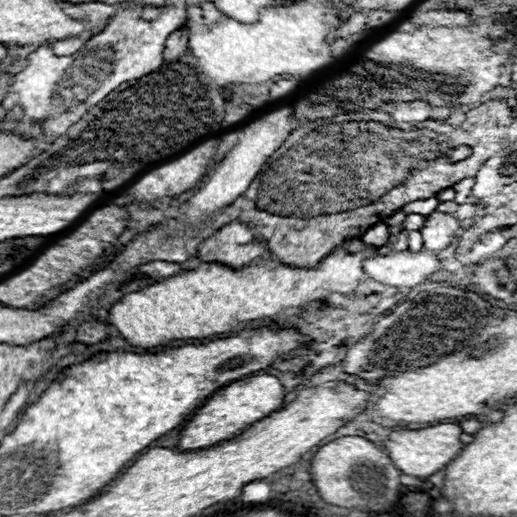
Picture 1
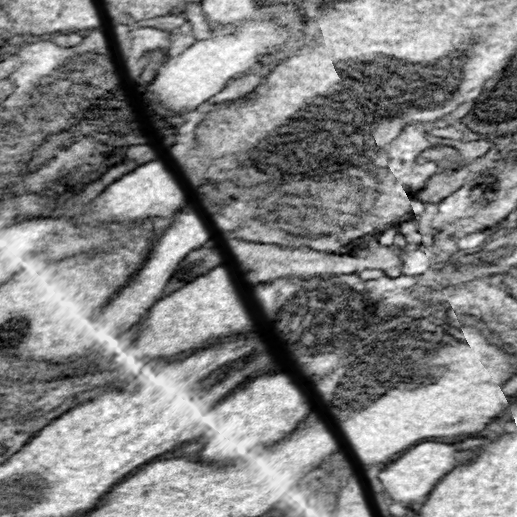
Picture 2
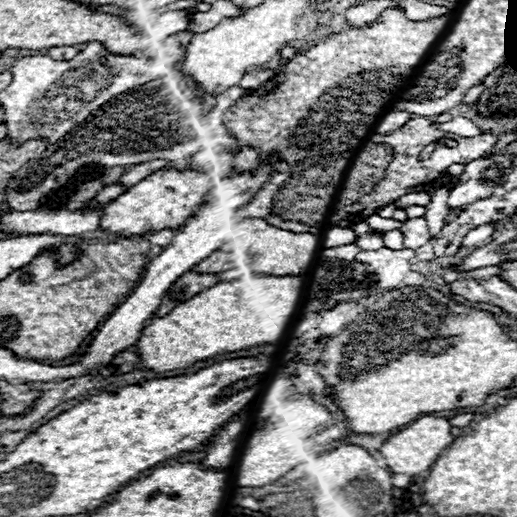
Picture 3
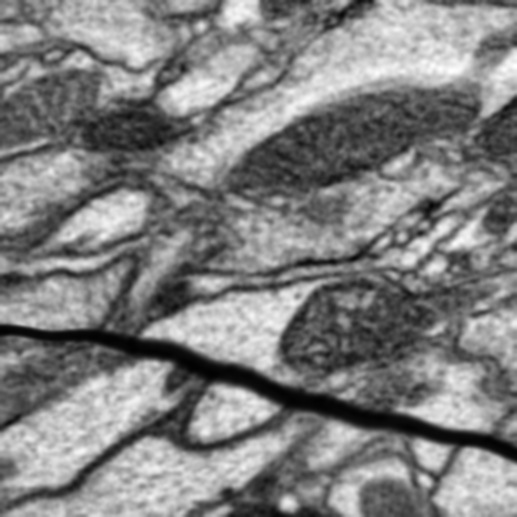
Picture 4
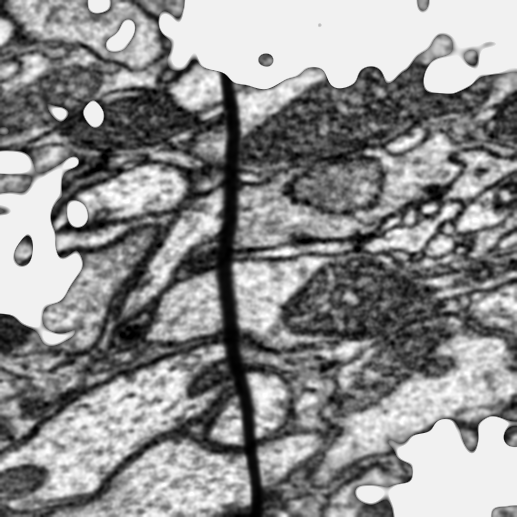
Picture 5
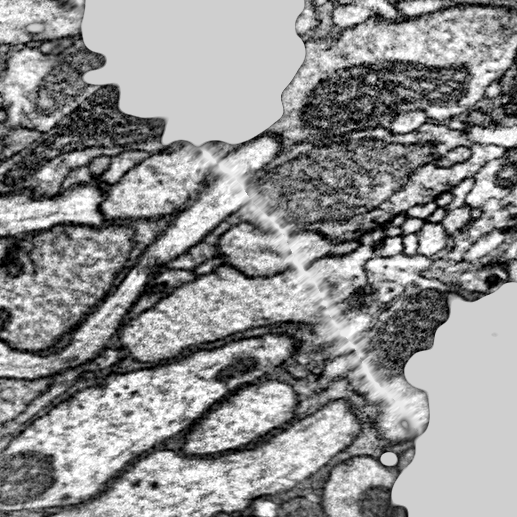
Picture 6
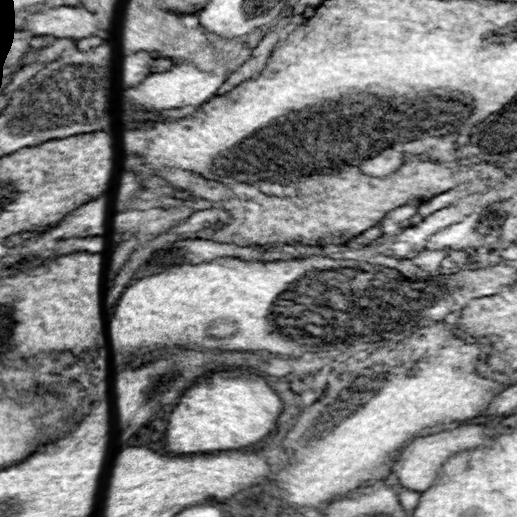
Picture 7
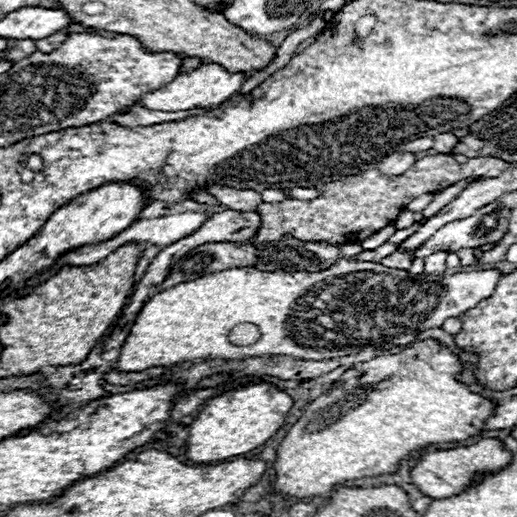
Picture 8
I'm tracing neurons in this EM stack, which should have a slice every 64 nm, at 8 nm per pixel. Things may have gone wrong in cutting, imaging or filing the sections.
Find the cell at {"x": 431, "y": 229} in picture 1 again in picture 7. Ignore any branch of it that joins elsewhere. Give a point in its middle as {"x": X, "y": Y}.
{"x": 429, "y": 262}

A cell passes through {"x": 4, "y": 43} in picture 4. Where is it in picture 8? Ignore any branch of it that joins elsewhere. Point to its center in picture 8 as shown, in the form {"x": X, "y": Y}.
{"x": 31, "y": 22}

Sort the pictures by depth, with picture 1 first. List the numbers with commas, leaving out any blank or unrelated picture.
1, 6, 3, 2, 5, 4, 7, 8

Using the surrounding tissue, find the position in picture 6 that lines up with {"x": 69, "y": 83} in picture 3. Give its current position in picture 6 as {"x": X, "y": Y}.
{"x": 60, "y": 77}

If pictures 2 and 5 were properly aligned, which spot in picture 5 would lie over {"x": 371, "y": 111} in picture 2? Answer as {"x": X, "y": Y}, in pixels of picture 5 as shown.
{"x": 394, "y": 111}

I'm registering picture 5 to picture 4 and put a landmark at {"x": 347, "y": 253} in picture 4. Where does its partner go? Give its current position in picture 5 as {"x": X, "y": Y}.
{"x": 357, "y": 232}

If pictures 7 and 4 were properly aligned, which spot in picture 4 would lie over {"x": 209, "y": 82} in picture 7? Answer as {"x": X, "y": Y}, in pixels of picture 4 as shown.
{"x": 219, "y": 89}

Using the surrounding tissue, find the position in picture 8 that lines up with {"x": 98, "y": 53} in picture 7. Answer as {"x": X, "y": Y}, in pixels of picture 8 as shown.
{"x": 58, "y": 49}

